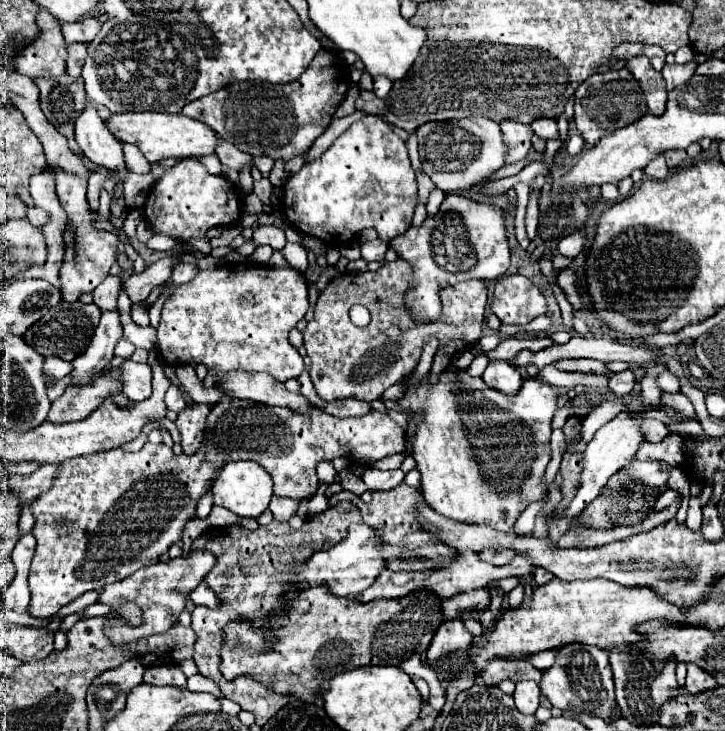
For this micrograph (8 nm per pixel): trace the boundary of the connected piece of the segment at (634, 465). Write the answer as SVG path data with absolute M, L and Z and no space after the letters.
M633 460L627 468L623 468L623 472L627 472L633 480L647 486L655 486L655 488L665 488L669 480L669 468L659 462Z

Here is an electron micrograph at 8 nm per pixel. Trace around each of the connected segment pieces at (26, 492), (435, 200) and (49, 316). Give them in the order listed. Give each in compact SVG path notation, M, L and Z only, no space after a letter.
M41 464L39 470L29 476L11 476L7 480L7 485L14 494L19 494L21 506L27 506L33 498L53 488L55 476L57 476L57 464Z
M433 190L433 192L431 192L431 196L429 196L429 202L427 202L427 216L433 216L433 214L437 214L437 208L441 206L443 198L445 198L445 194L443 194L441 190Z
M59 302L53 310L49 310L39 322L35 322L23 340L33 346L43 356L59 356L61 360L71 362L77 354L85 350L85 346L91 342L91 336L97 328L97 322L101 318L101 310L95 304L81 304L81 302Z

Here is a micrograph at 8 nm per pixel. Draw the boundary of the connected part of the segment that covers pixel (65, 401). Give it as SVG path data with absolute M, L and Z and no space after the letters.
M111 368L107 376L95 376L91 384L83 388L69 386L61 398L57 398L51 404L49 418L51 422L75 422L83 420L89 412L93 412L97 406L101 406L103 400L109 396L123 392L121 386L121 370Z

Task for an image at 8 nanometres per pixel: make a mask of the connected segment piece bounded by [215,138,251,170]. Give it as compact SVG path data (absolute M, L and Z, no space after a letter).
M221 138L217 140L217 150L215 150L215 154L219 156L221 164L223 164L223 166L227 166L227 168L241 170L243 166L251 164L251 156L249 156L249 154L245 154L245 152L241 152L241 150L237 150L233 144L229 144L229 142L221 140Z

